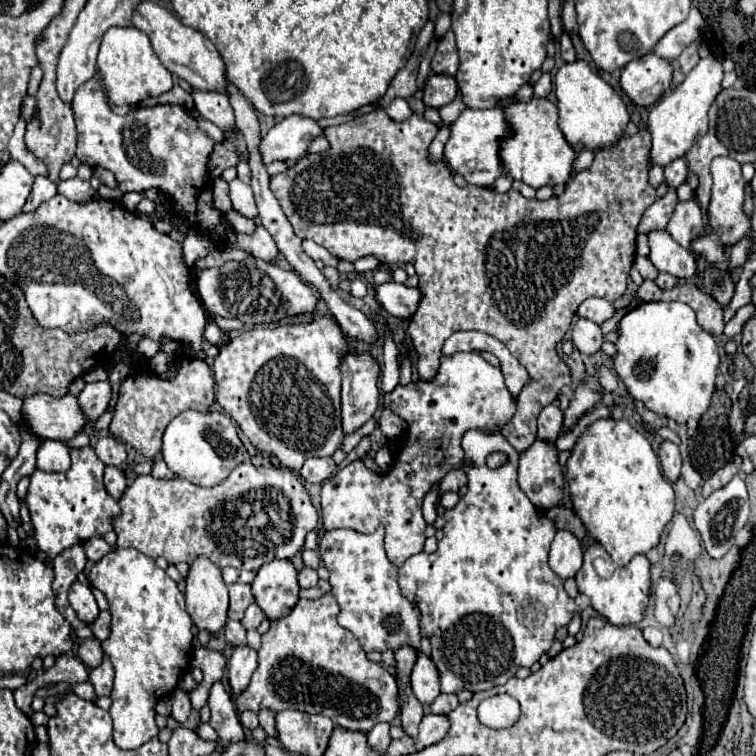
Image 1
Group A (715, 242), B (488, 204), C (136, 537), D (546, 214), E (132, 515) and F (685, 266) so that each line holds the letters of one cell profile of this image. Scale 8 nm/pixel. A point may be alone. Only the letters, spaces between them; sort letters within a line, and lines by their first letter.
A
B D
C E
F

